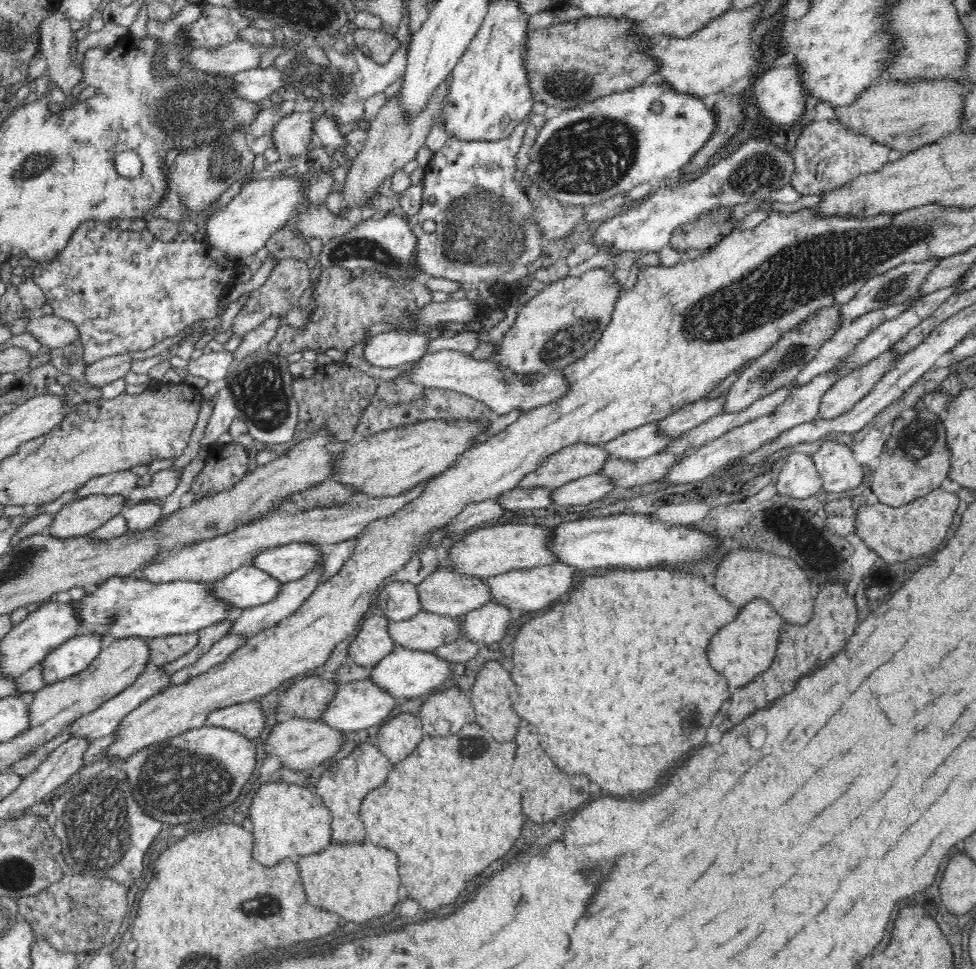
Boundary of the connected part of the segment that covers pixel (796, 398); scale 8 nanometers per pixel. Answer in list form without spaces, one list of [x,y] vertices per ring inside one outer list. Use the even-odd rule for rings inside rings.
[[[835,364],[830,370],[817,374],[806,384],[794,389],[790,396],[780,406],[776,406],[772,412],[756,417],[752,422],[730,429],[722,436],[716,437],[716,440],[711,440],[704,446],[688,453],[687,456],[678,457],[676,464],[668,470],[668,474],[662,476],[657,483],[674,483],[677,486],[700,484],[709,474],[716,475],[717,471],[730,460],[736,459],[740,455],[749,454],[785,430],[790,430],[790,428],[804,424],[804,422],[813,421],[818,415],[820,400],[822,400],[824,392],[828,388],[832,388],[838,380],[838,370],[840,370],[840,364]]]

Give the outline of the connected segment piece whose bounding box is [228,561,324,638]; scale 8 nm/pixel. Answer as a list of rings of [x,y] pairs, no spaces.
[[[320,561],[308,574],[302,578],[283,583],[281,591],[270,602],[244,608],[240,618],[233,622],[228,634],[244,635],[250,638],[260,631],[275,626],[280,620],[291,616],[295,610],[306,600],[312,591],[319,585],[324,572],[324,561]]]

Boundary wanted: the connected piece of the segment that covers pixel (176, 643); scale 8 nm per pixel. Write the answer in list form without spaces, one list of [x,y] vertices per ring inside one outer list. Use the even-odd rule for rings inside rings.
[[[198,633],[174,634],[148,640],[149,661],[147,668],[160,669],[190,652],[199,642]]]

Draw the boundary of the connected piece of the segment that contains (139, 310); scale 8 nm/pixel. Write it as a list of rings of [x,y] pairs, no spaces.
[[[90,219],[80,224],[72,232],[72,238],[68,240],[66,248],[58,253],[56,260],[33,267],[30,271],[30,276],[33,278],[34,283],[44,291],[45,302],[53,308],[53,314],[60,319],[69,320],[77,328],[77,332],[79,332],[78,340],[83,345],[82,355],[89,365],[107,356],[125,354],[130,351],[148,350],[148,348],[156,346],[156,344],[160,344],[162,340],[180,334],[184,328],[192,326],[198,320],[210,320],[210,318],[214,318],[218,314],[218,302],[220,302],[222,295],[230,291],[238,283],[237,271],[236,263],[228,258],[228,255],[224,251],[218,251],[217,248],[214,248],[208,242],[196,242],[192,235],[185,230],[179,230],[179,233],[170,240],[163,240],[156,237],[148,228],[142,230],[142,232],[130,231],[128,229],[122,230],[119,226],[110,228],[107,223]]]

